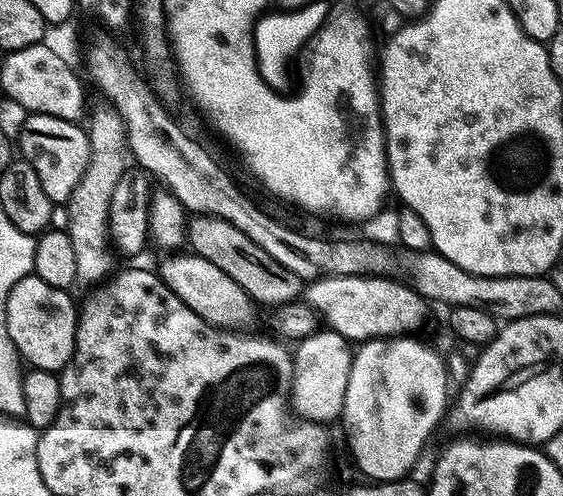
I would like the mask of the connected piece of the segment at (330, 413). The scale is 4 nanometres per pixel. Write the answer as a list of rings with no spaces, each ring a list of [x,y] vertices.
[[[318,328],[312,334],[300,339],[296,346],[297,350],[292,351],[292,413],[306,422],[330,424],[329,422],[338,421],[343,412],[343,400],[347,396],[347,380],[353,363],[354,351],[351,349],[349,339],[334,330]]]

